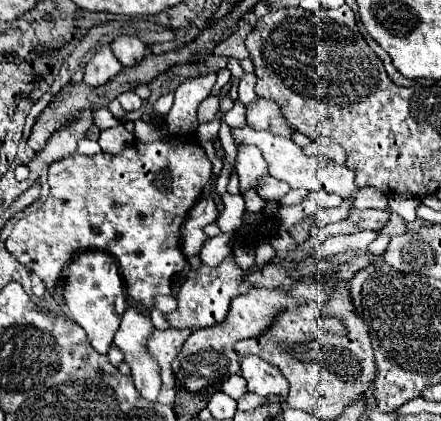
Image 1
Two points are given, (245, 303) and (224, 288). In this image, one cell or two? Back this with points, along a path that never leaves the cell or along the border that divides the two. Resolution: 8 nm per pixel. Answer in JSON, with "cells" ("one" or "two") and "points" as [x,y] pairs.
{"cells":"two","points":[[191,329],[207,328],[208,326],[215,326],[220,324],[220,322],[224,322],[232,300],[243,291]]}

